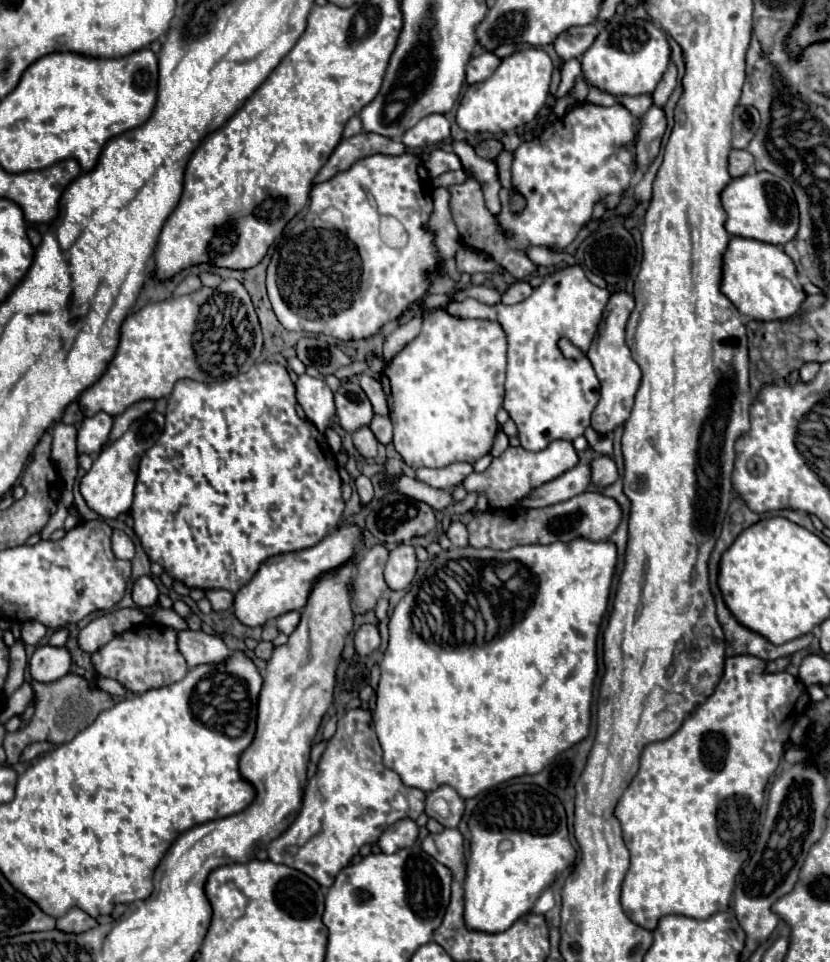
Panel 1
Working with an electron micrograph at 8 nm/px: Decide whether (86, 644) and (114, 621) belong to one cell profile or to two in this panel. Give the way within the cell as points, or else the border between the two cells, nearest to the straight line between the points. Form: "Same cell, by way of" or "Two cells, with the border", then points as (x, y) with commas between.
Same cell, by way of (97, 628)

